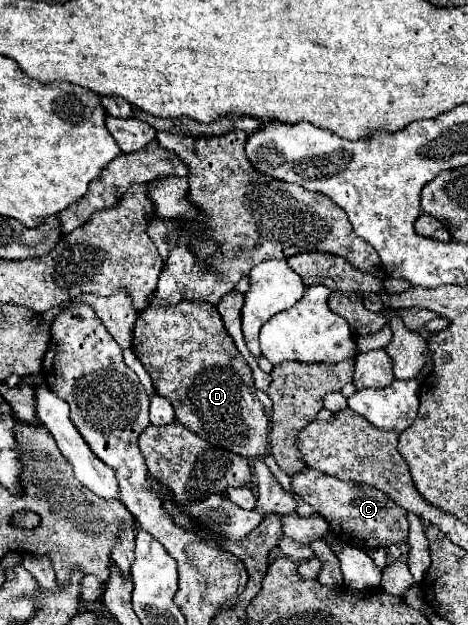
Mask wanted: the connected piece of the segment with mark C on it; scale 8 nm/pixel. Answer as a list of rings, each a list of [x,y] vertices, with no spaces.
[[[307,468],[293,476],[291,484],[293,490],[329,522],[331,532],[337,534],[343,544],[363,550],[375,550],[389,548],[391,544],[407,540],[407,512],[379,488],[365,486],[353,480],[337,480],[313,468]]]

